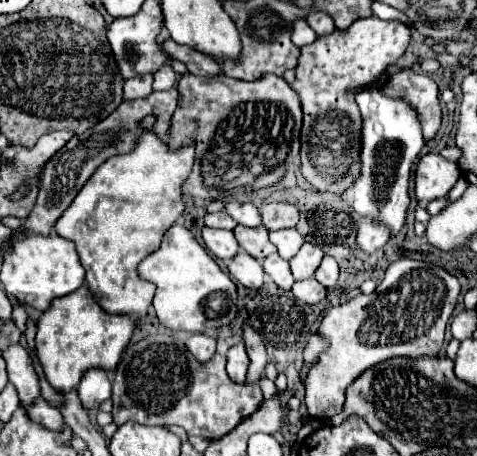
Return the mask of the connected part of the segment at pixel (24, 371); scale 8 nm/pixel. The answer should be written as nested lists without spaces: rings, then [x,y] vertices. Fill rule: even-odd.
[[[16,343],[16,345],[10,345],[10,349],[6,349],[4,361],[6,361],[6,369],[8,369],[8,379],[18,389],[20,407],[28,411],[34,405],[34,401],[42,395],[40,379],[34,369],[32,355],[28,353],[28,349],[24,349],[20,343]]]

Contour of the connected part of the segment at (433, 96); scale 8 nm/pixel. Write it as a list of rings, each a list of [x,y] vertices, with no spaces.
[[[400,69],[388,77],[388,81],[382,85],[382,91],[388,97],[404,99],[416,111],[424,143],[436,137],[442,125],[442,109],[438,99],[438,85],[432,77],[414,69]]]

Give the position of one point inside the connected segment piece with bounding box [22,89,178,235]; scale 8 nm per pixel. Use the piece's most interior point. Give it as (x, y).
(65, 174)

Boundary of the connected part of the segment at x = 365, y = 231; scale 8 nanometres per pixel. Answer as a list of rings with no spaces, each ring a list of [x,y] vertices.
[[[362,219],[360,227],[358,227],[358,235],[356,235],[356,245],[358,249],[362,249],[364,253],[376,253],[378,249],[382,249],[386,245],[388,237],[386,233],[382,233],[382,229],[378,229],[376,225],[370,225],[370,221]]]

